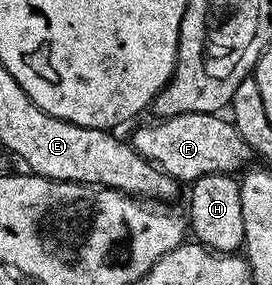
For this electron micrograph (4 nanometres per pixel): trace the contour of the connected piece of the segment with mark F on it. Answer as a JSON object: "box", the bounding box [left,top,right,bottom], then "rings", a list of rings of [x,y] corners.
{"box":[128,114,251,183],"rings":[[[181,114],[153,121],[140,127],[134,135],[129,135],[128,141],[137,154],[144,156],[144,160],[160,167],[179,183],[195,182],[205,174],[234,174],[251,165],[248,144],[244,144],[234,123],[225,117],[218,114]]]}

